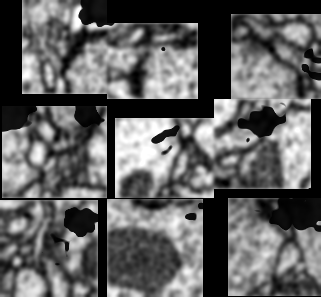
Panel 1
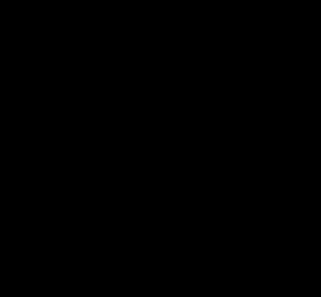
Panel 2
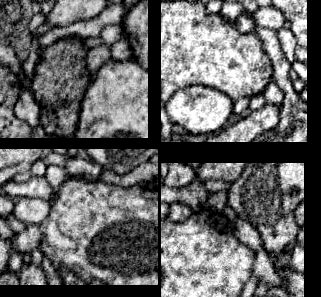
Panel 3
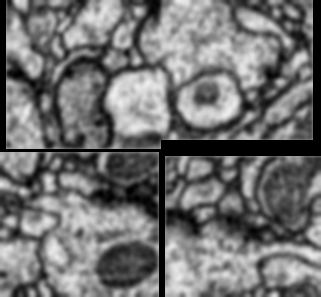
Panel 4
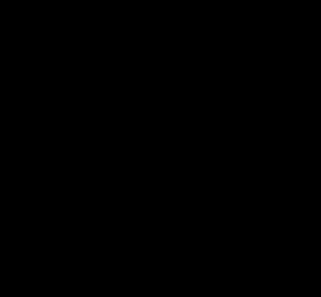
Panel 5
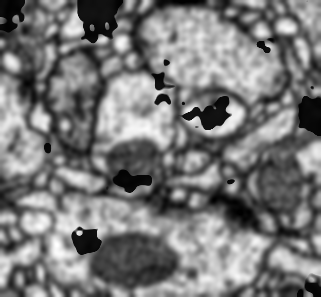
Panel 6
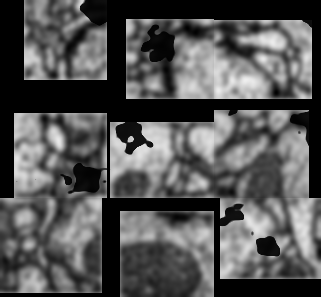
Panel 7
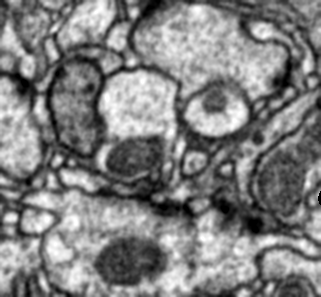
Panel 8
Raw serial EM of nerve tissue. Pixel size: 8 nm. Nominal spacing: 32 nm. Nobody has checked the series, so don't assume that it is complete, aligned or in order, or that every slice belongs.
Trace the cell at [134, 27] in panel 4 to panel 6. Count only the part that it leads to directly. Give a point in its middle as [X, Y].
[123, 43]

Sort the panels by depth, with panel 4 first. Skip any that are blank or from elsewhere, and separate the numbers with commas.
4, 8, 6, 3, 7, 1

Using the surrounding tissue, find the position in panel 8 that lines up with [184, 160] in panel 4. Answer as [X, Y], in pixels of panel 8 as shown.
[180, 153]

